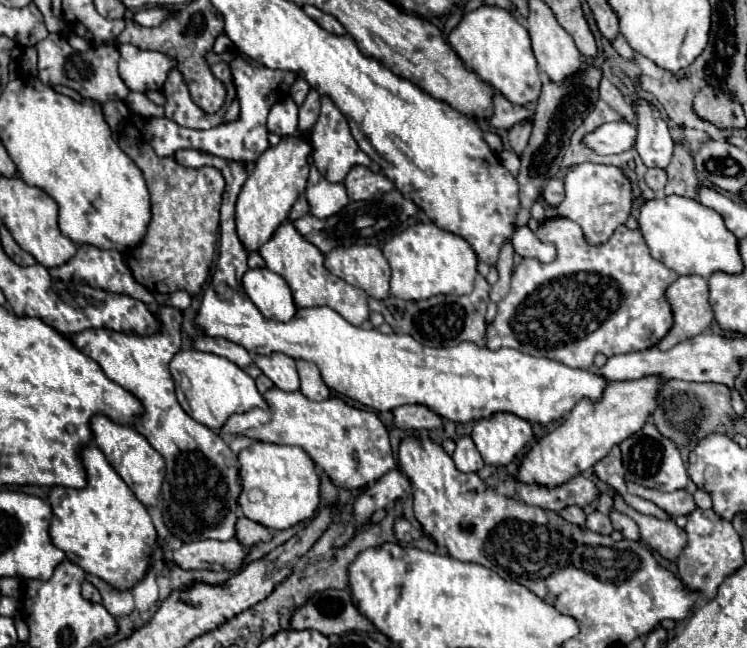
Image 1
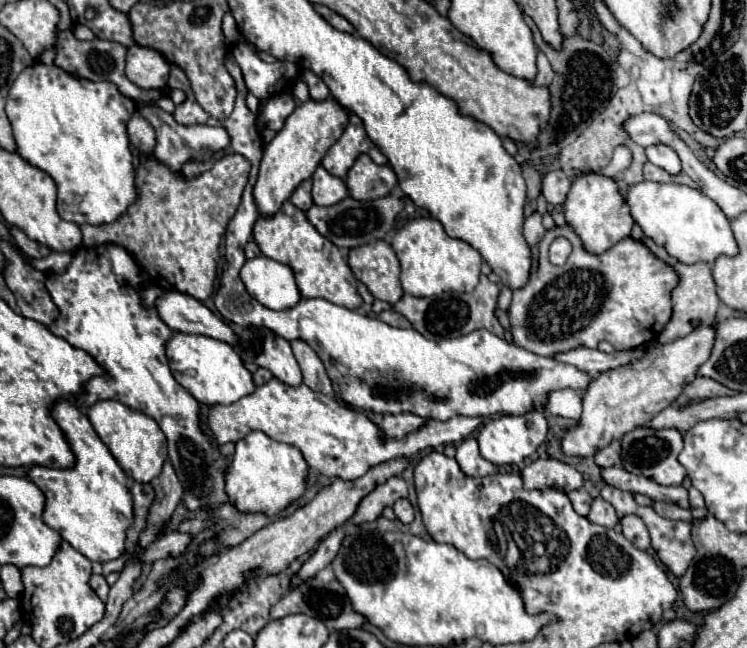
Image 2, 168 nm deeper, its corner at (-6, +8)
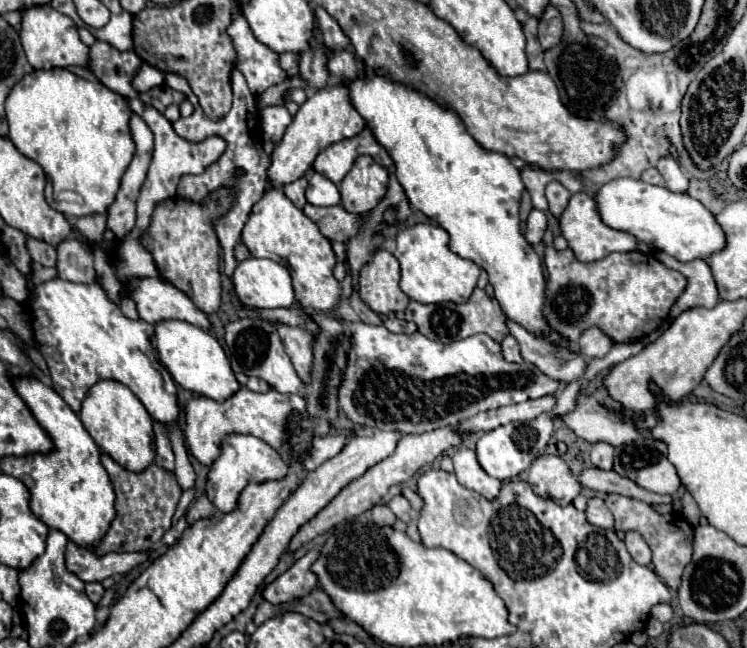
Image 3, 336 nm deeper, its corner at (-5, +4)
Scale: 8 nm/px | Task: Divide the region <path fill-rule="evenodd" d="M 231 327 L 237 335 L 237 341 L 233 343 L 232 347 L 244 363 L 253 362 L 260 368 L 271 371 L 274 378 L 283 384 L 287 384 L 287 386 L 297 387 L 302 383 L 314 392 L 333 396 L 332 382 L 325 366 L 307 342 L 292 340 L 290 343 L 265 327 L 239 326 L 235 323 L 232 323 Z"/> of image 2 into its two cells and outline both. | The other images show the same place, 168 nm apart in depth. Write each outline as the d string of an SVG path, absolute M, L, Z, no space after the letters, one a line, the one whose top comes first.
M231 324L237 335L232 347L244 363L253 362L265 368L279 382L297 387L302 383L302 373L290 342L265 327Z
M292 340L290 345L301 369L302 384L306 384L314 392L333 396L331 379L315 350L301 340Z

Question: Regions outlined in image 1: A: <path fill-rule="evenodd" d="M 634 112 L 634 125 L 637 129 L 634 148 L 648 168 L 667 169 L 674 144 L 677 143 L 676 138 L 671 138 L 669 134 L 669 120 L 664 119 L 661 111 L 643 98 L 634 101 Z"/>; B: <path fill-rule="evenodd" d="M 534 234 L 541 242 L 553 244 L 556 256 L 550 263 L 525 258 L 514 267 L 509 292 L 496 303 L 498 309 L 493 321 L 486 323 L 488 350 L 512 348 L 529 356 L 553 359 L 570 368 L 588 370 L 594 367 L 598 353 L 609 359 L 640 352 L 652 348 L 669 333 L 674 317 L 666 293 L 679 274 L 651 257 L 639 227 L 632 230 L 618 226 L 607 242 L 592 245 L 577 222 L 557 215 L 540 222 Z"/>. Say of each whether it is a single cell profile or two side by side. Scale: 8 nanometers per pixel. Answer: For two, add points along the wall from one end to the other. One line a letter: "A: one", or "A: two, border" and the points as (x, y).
A: one
B: one

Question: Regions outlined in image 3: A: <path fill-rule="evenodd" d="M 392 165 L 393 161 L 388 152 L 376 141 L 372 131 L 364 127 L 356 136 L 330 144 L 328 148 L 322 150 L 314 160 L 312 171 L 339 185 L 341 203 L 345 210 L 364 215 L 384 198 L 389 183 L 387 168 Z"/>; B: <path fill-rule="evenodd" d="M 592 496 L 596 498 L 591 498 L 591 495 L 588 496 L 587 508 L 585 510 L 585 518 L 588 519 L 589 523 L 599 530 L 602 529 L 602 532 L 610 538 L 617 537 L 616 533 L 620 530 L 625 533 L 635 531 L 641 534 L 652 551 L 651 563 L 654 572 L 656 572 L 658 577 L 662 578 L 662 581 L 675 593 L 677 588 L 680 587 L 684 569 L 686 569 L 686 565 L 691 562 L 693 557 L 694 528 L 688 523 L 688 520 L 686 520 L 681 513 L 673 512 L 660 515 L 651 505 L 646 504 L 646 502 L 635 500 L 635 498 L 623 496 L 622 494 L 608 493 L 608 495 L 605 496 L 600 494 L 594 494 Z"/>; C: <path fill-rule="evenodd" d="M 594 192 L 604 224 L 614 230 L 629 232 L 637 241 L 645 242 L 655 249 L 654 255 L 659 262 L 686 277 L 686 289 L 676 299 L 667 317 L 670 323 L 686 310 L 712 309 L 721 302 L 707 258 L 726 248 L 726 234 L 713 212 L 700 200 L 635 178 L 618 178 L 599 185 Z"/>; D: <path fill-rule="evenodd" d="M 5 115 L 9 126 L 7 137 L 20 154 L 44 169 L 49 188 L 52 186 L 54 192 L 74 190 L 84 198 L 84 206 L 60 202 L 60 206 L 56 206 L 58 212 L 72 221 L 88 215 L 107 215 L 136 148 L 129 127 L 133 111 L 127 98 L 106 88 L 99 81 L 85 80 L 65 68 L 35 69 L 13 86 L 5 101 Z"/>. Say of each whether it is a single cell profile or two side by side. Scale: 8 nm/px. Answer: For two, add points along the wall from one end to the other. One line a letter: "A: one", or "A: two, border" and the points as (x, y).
A: two, border (386, 169), (369, 155), (362, 154), (353, 162), (351, 168), (343, 176), (339, 184)
B: two, border (603, 496), (602, 499), (612, 515), (616, 531)
C: two, border (655, 251), (663, 251), (677, 260), (685, 262), (699, 258), (706, 260)
D: one

